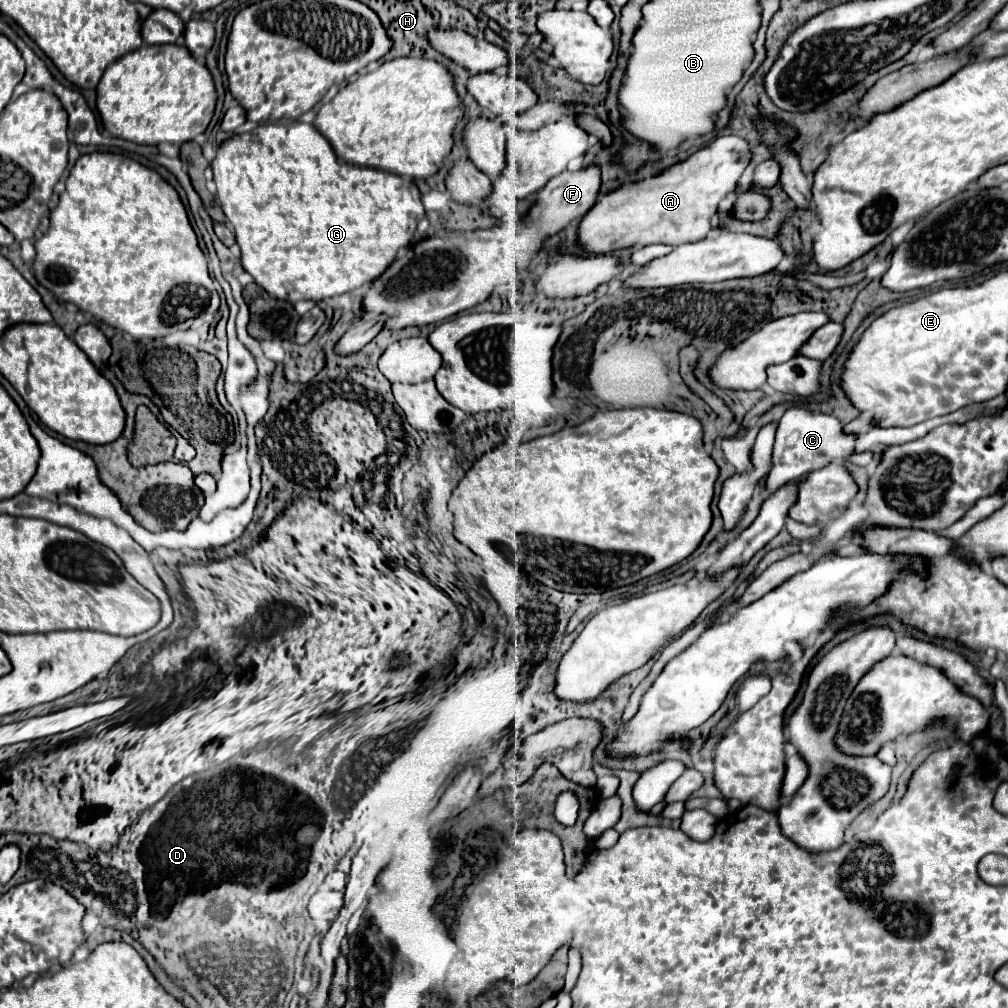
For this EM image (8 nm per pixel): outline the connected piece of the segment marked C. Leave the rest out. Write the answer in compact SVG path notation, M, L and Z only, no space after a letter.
M789 408L777 426L773 446L773 468L767 478L767 494L775 492L787 480L819 470L831 462L843 462L855 454L855 436L843 432L843 424L829 414Z

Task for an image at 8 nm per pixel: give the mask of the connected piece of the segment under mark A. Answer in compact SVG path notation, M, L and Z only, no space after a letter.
M717 136L713 142L693 152L687 160L665 168L661 174L627 182L603 196L581 220L579 242L585 250L605 254L635 244L699 242L711 230L711 216L719 202L735 190L735 184L751 164L751 148L741 136Z

